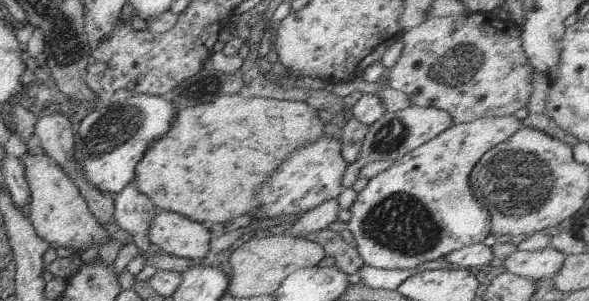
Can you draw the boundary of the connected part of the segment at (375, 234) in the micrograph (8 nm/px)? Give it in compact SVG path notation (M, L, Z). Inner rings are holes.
M487 116L470 123L452 125L446 131L437 135L437 138L431 139L428 143L417 147L417 150L411 151L404 157L401 157L401 159L393 163L392 167L389 167L389 170L383 171L374 179L369 180L369 183L365 185L365 189L357 194L357 200L350 209L353 217L348 223L348 229L353 233L355 241L357 242L356 249L365 265L374 268L382 268L384 270L415 269L428 261L435 261L440 257L445 258L453 251L482 242L491 233L491 220L489 220L489 213L485 211L484 208L481 208L481 205L474 199L473 193L469 188L469 175L471 174L473 167L477 164L477 161L479 161L479 159L481 159L488 150L491 150L493 147L505 142L511 135L520 131L523 127L524 125L522 121L517 119L515 116Z

